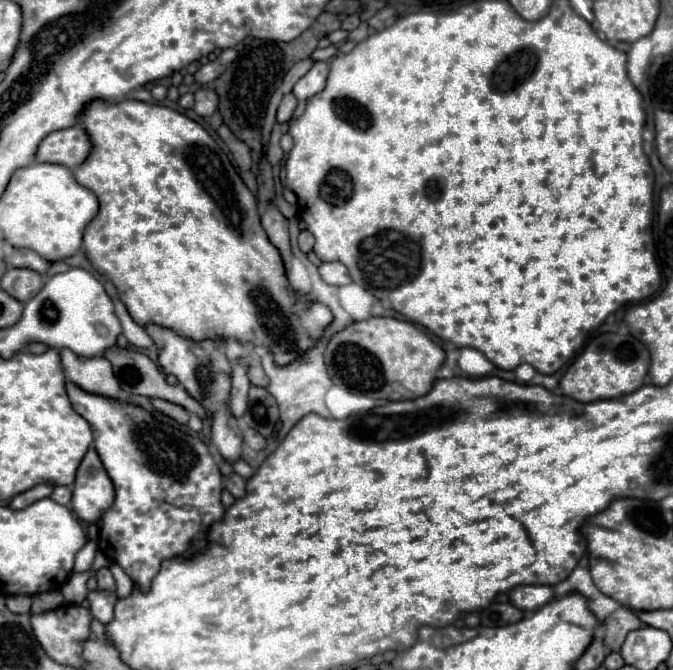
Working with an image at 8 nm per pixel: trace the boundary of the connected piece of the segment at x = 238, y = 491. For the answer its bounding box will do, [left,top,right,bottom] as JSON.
[225,473,245,499]

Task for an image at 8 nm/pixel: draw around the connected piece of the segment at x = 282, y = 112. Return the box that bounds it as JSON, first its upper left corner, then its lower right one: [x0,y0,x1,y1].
[277,93,297,123]

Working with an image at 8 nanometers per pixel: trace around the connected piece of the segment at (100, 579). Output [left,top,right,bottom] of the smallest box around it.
[95,567,115,589]

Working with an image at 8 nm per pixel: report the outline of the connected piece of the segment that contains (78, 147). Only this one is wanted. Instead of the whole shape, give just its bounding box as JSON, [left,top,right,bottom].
[35,125,91,167]

